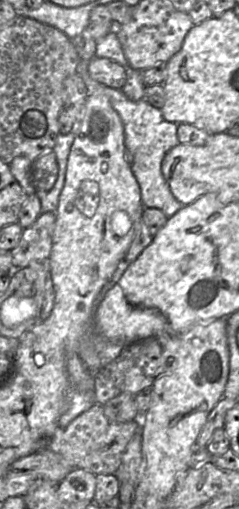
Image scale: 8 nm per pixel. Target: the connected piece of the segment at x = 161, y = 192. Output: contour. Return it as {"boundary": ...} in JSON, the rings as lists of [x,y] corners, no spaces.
{"boundary":[[[80,60],[76,72],[87,88],[87,96],[105,95],[118,113],[124,128],[125,148],[134,156],[130,168],[140,187],[144,207],[158,208],[168,218],[171,217],[183,205],[172,194],[162,174],[161,165],[166,153],[179,144],[176,134],[178,124],[166,121],[161,110],[150,105],[145,99],[131,101],[121,89],[110,88],[93,80],[88,73],[88,63],[89,61]]]}

